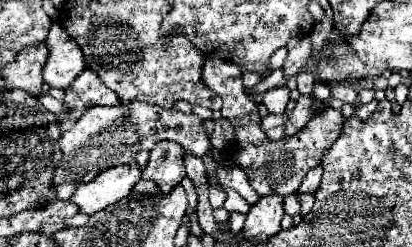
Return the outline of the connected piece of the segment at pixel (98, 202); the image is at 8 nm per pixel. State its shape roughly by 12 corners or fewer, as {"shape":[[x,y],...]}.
{"shape":[[140,167],[104,169],[70,201],[92,215],[128,197]]}

